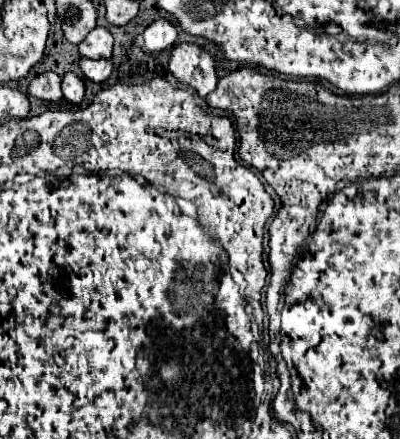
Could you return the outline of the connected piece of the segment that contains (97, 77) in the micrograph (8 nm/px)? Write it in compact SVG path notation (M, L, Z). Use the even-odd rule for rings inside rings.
M80 59L78 65L80 65L84 77L94 83L106 81L112 73L112 61L106 61L106 59Z

